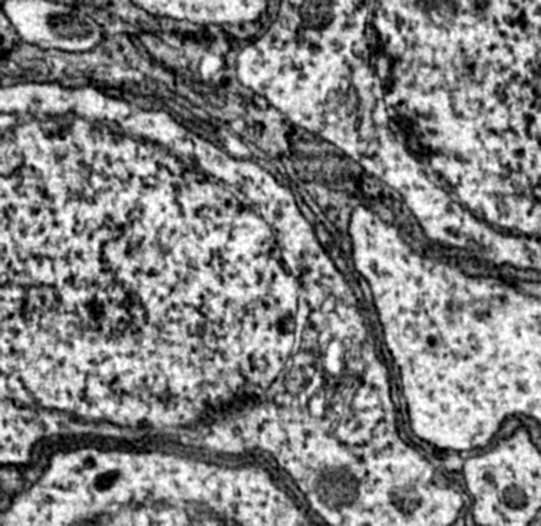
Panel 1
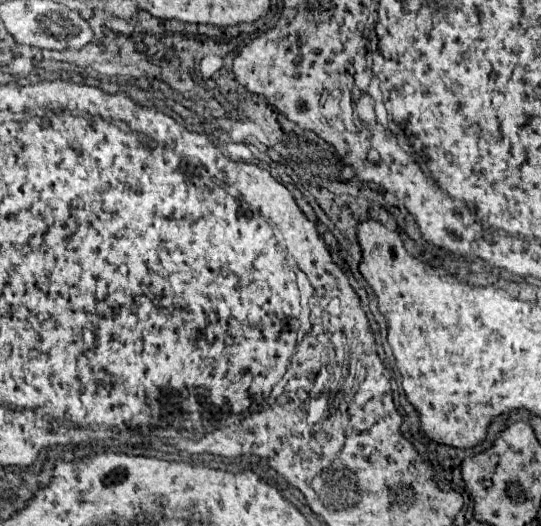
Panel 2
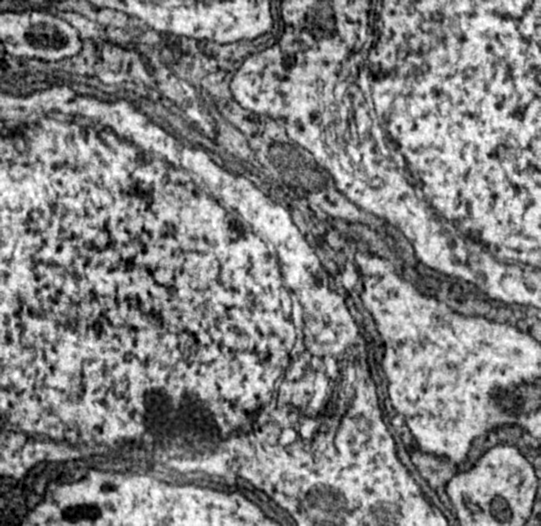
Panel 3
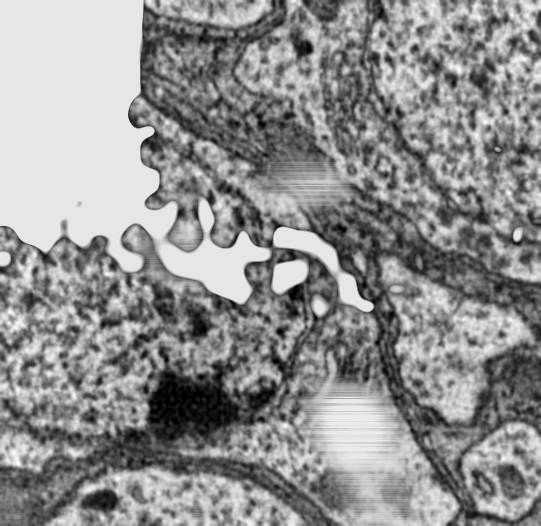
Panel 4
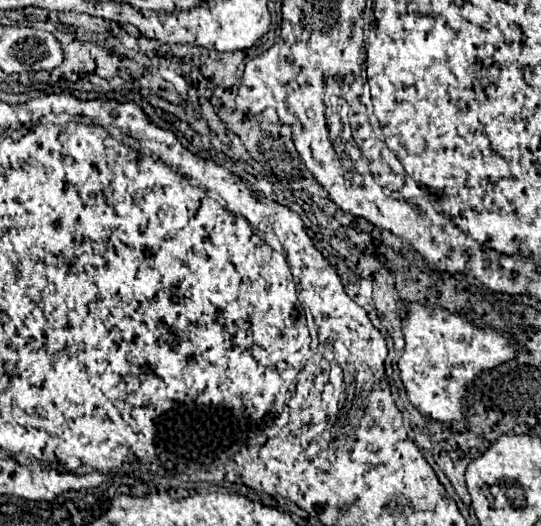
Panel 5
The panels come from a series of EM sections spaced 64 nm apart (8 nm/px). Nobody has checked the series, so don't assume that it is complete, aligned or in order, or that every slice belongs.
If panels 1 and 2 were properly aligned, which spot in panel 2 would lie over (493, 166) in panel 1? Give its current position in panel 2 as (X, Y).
(493, 166)

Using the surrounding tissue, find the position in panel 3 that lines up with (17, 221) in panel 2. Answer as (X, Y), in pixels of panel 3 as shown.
(11, 231)

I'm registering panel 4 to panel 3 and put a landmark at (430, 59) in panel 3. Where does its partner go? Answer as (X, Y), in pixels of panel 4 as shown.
(432, 38)

